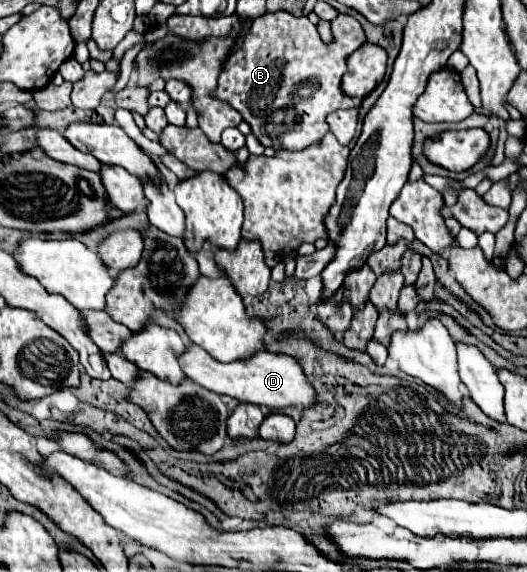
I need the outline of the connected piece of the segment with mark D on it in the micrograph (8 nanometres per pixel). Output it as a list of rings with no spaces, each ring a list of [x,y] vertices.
[[[189,344],[179,354],[179,366],[187,378],[205,386],[211,392],[231,396],[239,402],[265,406],[265,408],[285,408],[285,406],[311,406],[315,404],[315,392],[307,382],[299,362],[291,356],[269,354],[259,350],[255,358],[247,358],[247,362],[227,362],[221,364],[211,358],[203,348]]]

